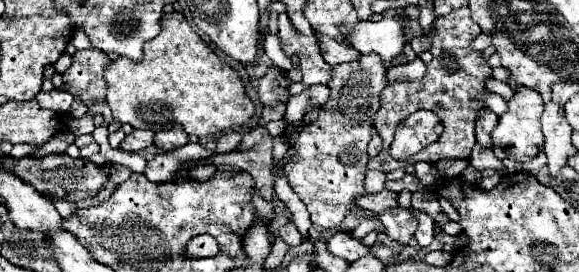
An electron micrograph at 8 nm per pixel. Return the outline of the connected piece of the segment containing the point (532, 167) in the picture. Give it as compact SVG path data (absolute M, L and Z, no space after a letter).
M540 150L540 154L534 157L532 160L521 164L521 170L527 174L532 174L532 176L536 176L542 166L545 166L547 163L547 157L542 150Z

